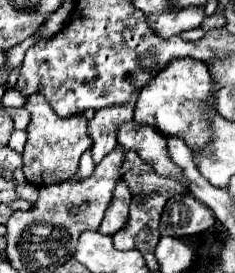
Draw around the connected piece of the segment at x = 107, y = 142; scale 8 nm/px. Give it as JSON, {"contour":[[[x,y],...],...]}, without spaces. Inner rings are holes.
{"contour":[[[131,98],[127,104],[123,106],[109,106],[109,108],[103,108],[99,112],[95,112],[93,120],[89,120],[89,136],[93,140],[93,160],[95,164],[99,164],[103,160],[103,156],[107,156],[115,146],[117,146],[117,138],[115,138],[115,132],[117,132],[117,126],[121,122],[127,122],[133,118],[133,108],[135,108],[135,100],[137,98]]]}

